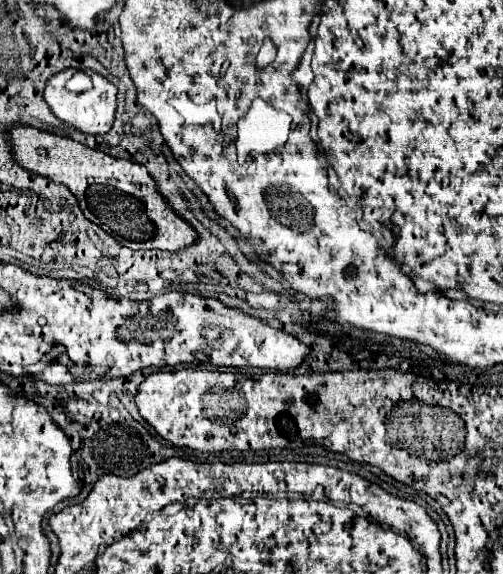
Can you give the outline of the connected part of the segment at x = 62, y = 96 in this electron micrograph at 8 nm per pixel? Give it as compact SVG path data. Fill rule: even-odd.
M74 68L70 70L64 70L56 76L52 76L52 80L48 80L46 84L46 90L44 90L44 98L48 100L48 106L52 108L52 112L56 114L56 118L60 118L62 122L78 128L80 132L86 132L86 134L106 134L112 124L114 124L114 114L116 114L116 86L112 82L108 82L104 76L96 74L96 72L88 72L92 82L94 82L94 88L82 92L82 94L74 94L74 92L68 92L66 90L66 80L70 80L72 76L76 74Z

